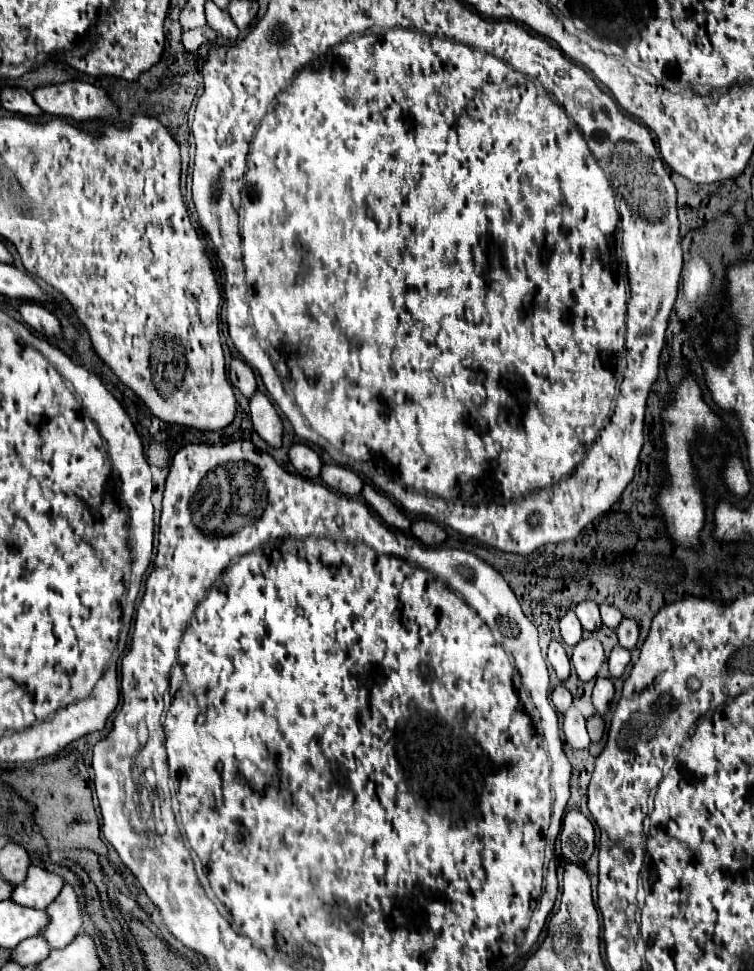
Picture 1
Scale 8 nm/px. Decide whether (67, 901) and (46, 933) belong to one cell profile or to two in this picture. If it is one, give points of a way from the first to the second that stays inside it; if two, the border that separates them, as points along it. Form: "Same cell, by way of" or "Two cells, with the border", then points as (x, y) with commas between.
Same cell, by way of (64, 919)

